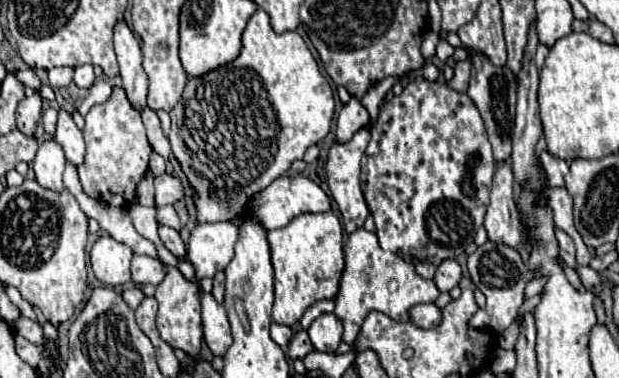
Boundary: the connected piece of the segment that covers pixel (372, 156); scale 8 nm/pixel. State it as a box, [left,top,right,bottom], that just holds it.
[360,80,496,264]

